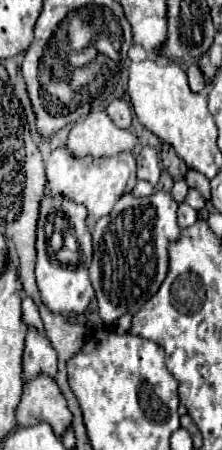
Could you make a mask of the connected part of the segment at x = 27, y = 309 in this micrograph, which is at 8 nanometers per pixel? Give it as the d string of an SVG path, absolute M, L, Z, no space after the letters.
M28 296L22 300L22 320L24 320L24 324L26 324L28 328L36 328L36 330L42 334L42 320L40 320L40 314L38 314L34 302L32 302Z

